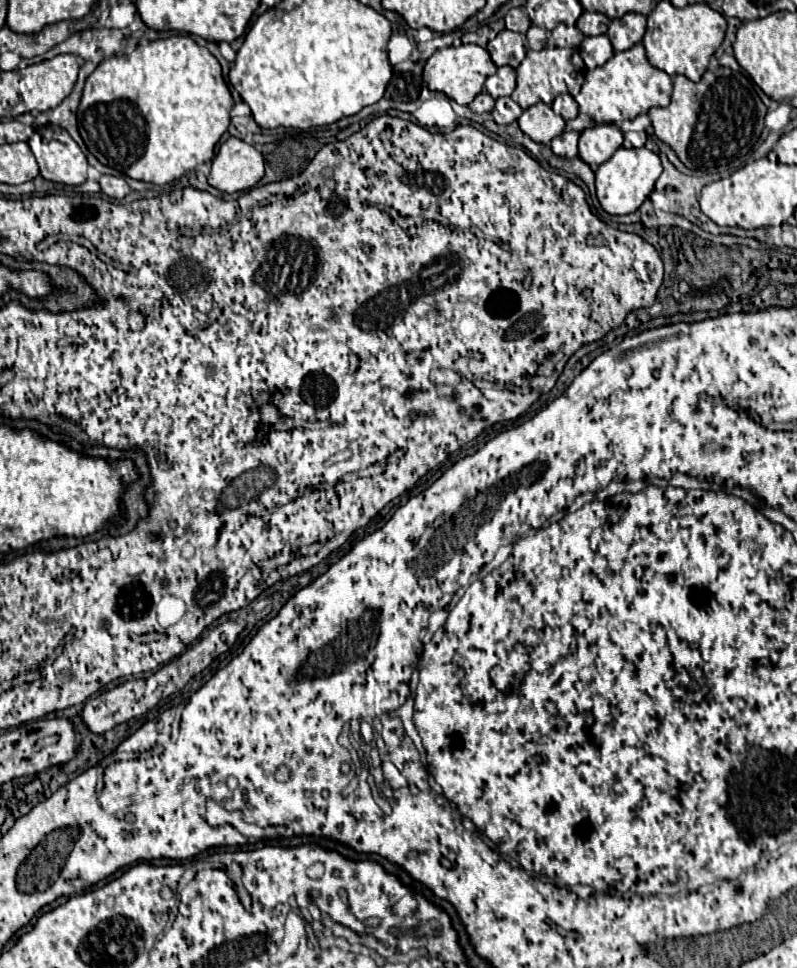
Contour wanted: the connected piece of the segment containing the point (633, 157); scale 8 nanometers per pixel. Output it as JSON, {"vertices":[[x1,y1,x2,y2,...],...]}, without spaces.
{"vertices":[[619,147,611,159,607,159,599,169,597,175,597,199,601,207,609,215,629,215,641,207,647,195,653,191,655,181,659,179,663,167,657,153,641,147,641,149,625,149]]}

